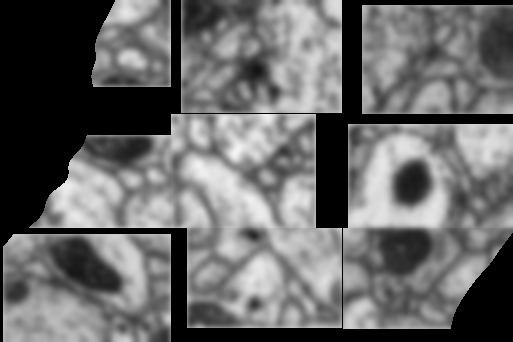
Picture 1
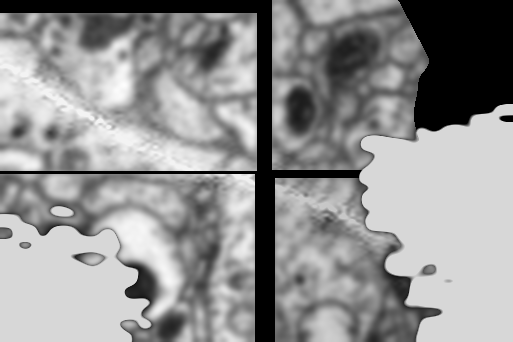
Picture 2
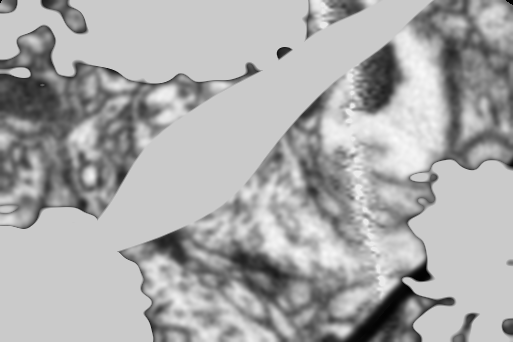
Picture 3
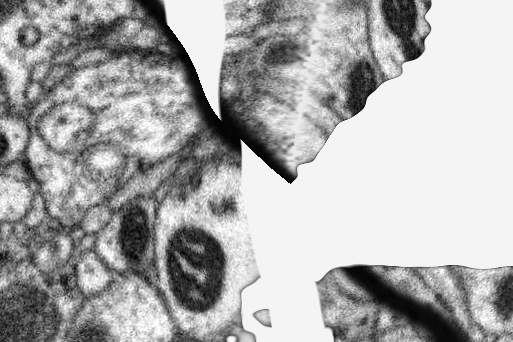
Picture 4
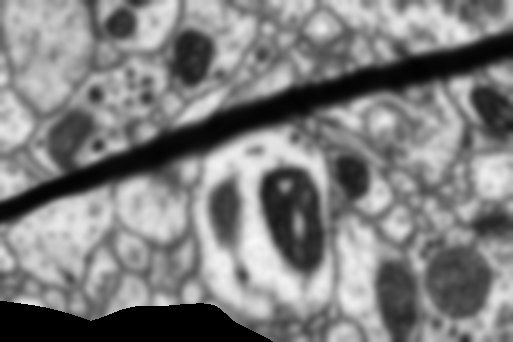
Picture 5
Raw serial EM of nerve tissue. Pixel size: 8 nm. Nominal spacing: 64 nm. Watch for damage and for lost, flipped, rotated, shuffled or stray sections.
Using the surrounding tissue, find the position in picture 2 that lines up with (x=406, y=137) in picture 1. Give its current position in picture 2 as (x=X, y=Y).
(x=166, y=307)

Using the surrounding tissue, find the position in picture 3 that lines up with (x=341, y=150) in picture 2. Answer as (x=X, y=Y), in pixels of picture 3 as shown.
(x=266, y=322)

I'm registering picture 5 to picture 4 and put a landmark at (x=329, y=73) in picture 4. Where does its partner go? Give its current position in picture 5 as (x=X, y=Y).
(x=221, y=49)

